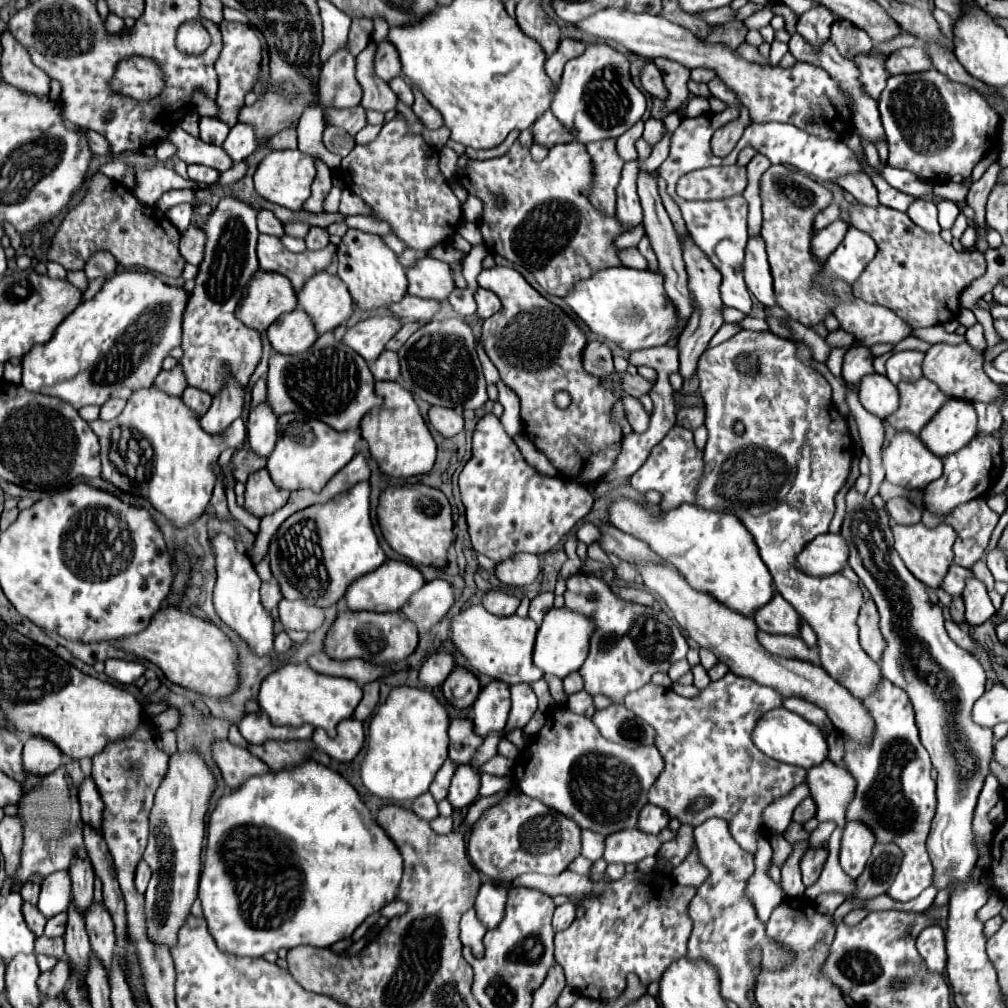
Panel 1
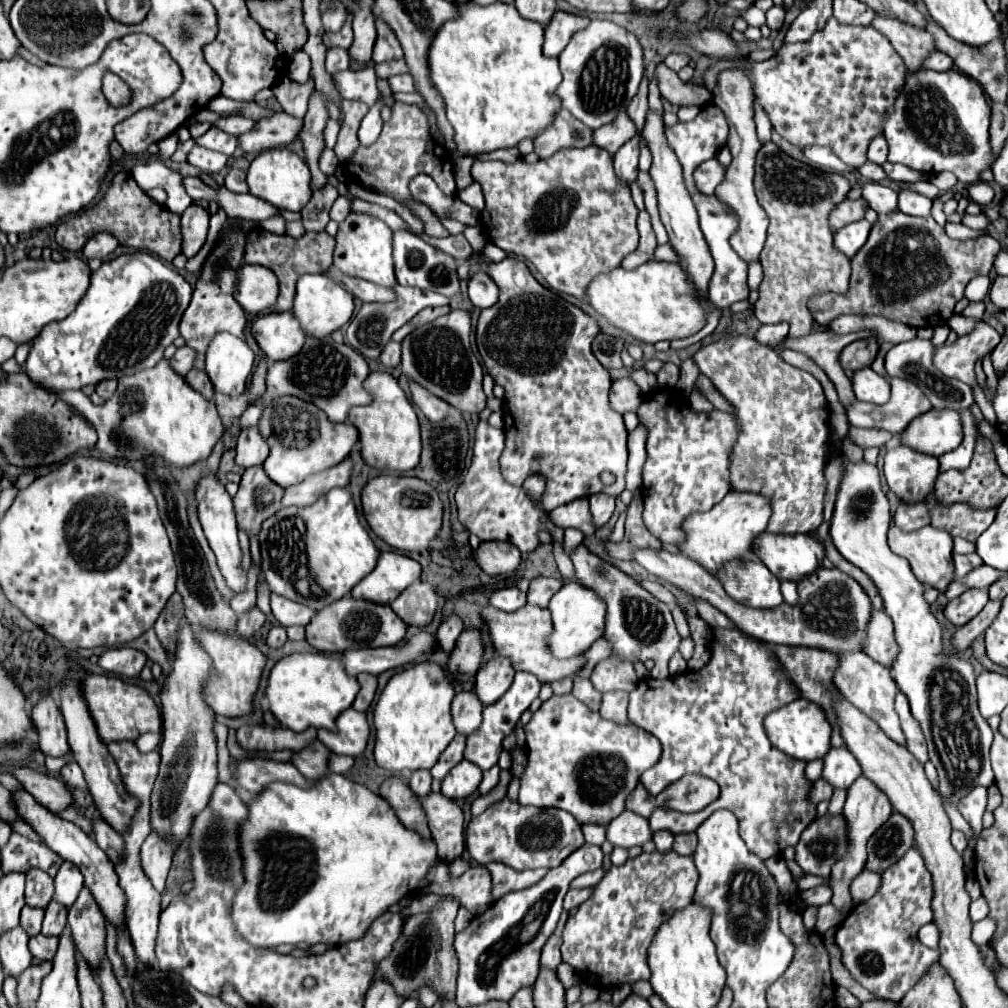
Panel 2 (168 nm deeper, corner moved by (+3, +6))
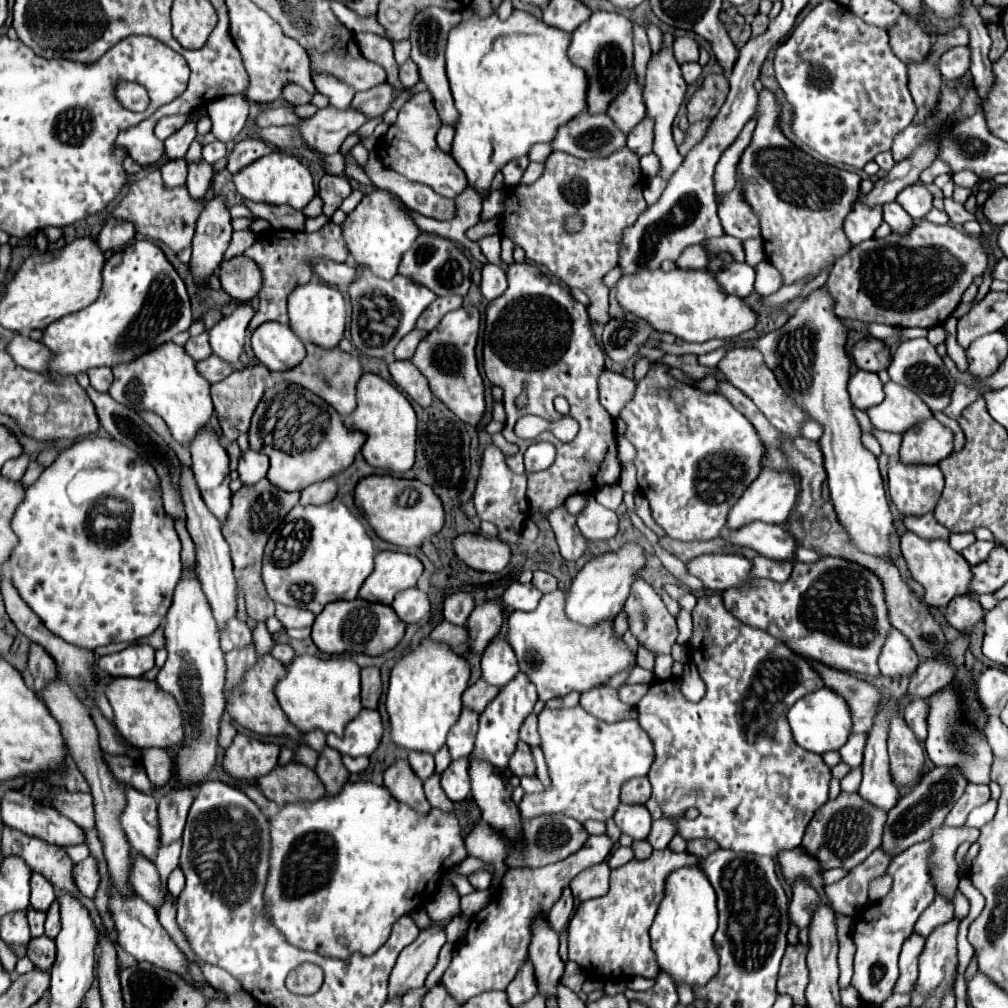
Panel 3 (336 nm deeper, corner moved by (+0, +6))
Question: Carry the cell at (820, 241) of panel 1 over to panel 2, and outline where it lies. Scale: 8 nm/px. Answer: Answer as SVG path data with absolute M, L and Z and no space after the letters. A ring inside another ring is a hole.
M860 197L858 201L842 201L832 213L830 213L830 225L832 225L832 231L838 231L840 227L852 223L852 221L860 221L864 219L864 213L866 213L868 205L866 205L866 199Z

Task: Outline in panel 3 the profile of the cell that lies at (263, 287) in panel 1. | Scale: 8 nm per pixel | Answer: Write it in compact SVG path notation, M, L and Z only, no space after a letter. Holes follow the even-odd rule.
M245 255L221 263L221 287L239 303L249 303L261 291L261 269Z

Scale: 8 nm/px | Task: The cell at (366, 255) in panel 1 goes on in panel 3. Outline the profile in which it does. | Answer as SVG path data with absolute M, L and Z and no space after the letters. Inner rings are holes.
M375 189L373 193L365 195L363 201L347 215L341 229L349 259L357 267L371 269L381 279L393 279L393 275L397 275L401 255L413 245L419 235L417 225L405 215L399 199L393 199L389 191L381 189Z

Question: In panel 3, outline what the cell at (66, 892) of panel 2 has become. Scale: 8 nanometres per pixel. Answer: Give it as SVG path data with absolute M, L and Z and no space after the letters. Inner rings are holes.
M87 857L85 861L77 863L73 867L73 879L83 897L93 897L99 887L99 871L97 861L93 857Z

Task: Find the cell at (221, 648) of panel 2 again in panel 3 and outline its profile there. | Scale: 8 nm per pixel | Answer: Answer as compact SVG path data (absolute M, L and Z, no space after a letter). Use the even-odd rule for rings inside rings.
M263 655L257 659L257 663L253 667L249 667L243 675L243 681L239 685L235 685L233 689L229 689L229 699L227 699L227 715L237 721L239 725L243 725L245 729L259 733L259 735L287 735L291 739L299 739L301 731L297 727L293 727L283 709L277 703L277 697L273 693L275 683L285 675L285 665L277 659L273 659L273 655Z

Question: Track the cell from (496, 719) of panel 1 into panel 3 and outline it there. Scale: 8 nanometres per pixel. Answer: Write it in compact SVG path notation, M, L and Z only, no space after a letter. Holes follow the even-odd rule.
M495 639L483 653L481 659L483 679L493 687L505 687L517 673L517 657L505 639Z

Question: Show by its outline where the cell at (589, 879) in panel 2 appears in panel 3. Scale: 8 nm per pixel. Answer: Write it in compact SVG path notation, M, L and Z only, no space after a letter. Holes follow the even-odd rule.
M619 847L619 849L615 849L615 853L609 857L609 867L611 869L615 869L615 867L619 867L619 865L625 865L627 861L631 861L633 859L633 851L631 851L631 847Z

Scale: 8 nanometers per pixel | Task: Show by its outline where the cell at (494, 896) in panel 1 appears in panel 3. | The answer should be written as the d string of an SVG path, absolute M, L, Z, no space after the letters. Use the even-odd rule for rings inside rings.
M475 871L473 875L469 875L469 881L475 889L483 891L483 889L489 889L491 887L491 873L489 871Z

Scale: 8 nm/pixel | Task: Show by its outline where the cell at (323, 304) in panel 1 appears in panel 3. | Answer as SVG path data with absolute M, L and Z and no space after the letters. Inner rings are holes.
M309 281L293 295L289 295L289 325L293 333L301 341L309 341L321 347L337 347L345 333L345 321L347 321L347 307L345 307L345 297L337 287L331 287L321 281Z

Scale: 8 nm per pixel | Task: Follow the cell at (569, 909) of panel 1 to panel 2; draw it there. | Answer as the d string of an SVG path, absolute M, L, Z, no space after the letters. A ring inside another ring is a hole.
M586 887L586 889L570 889L566 893L566 899L564 899L564 909L570 911L570 909L576 909L578 905L582 905L582 901L586 901L590 895L592 895L594 887Z

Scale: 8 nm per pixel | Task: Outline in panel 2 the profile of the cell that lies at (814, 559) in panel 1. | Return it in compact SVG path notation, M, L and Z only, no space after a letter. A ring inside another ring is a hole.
M770 533L758 535L752 547L758 557L778 579L804 579L822 567L824 551L812 535L786 535Z

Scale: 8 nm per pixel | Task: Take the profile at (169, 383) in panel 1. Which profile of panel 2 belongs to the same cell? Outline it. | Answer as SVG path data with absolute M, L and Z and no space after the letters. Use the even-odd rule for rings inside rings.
M180 347L174 357L170 359L170 365L180 373L180 375L186 375L192 367L194 367L194 357L196 357L196 351L190 349L190 347Z

